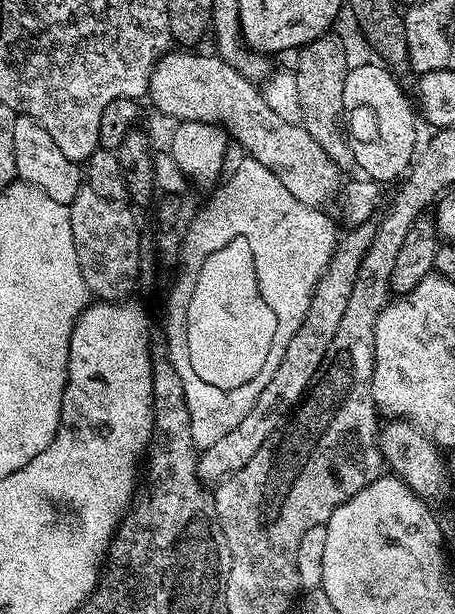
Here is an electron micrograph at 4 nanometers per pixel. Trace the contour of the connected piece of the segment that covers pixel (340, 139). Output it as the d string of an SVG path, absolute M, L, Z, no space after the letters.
M334 36L316 38L300 47L295 65L297 83L299 84L299 104L301 105L301 122L305 130L319 143L319 148L338 166L345 168L353 162L353 153L349 147L345 109L343 109L343 84L351 69L351 62L345 59L345 46Z

